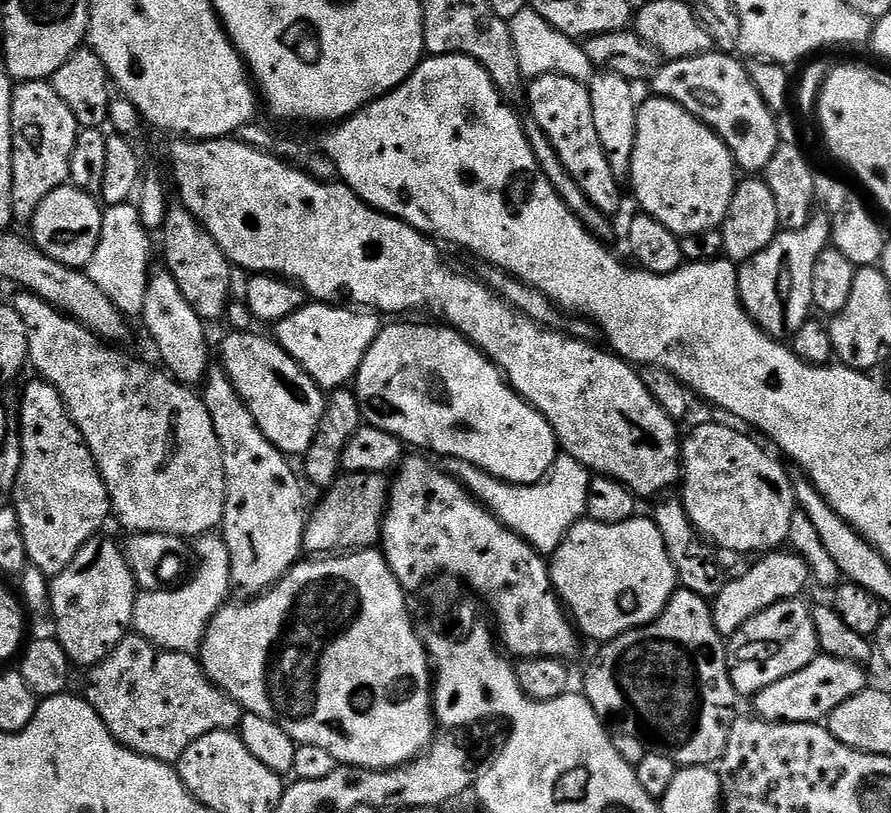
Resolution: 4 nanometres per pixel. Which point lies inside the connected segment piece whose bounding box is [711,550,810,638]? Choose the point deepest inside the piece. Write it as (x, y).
(779, 575)

